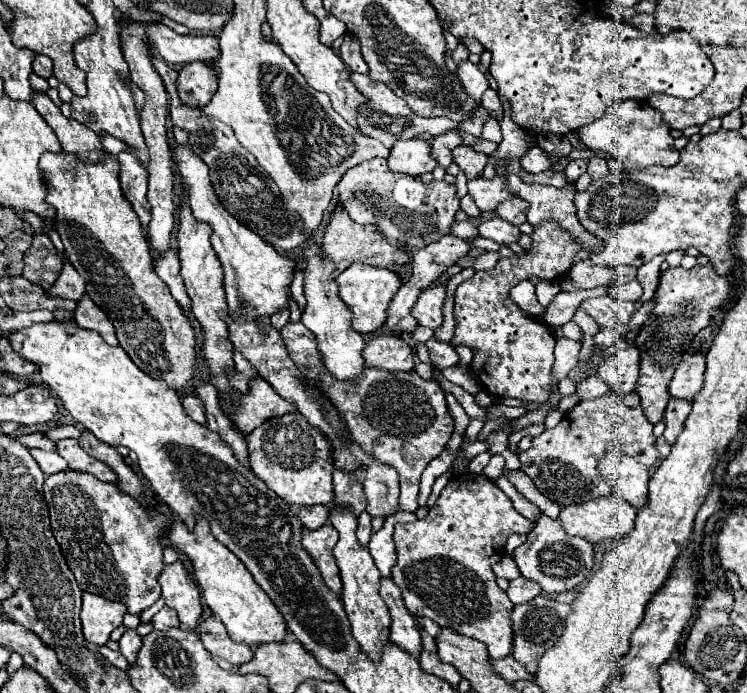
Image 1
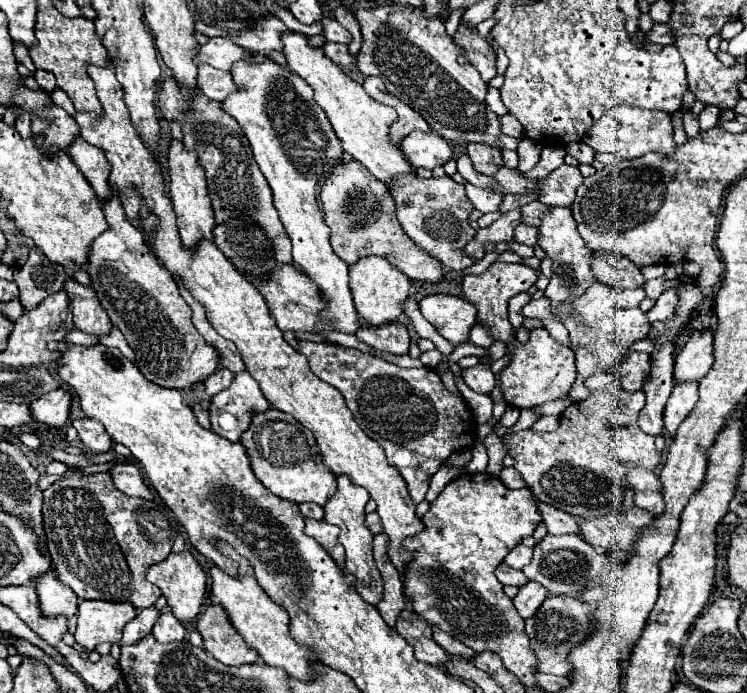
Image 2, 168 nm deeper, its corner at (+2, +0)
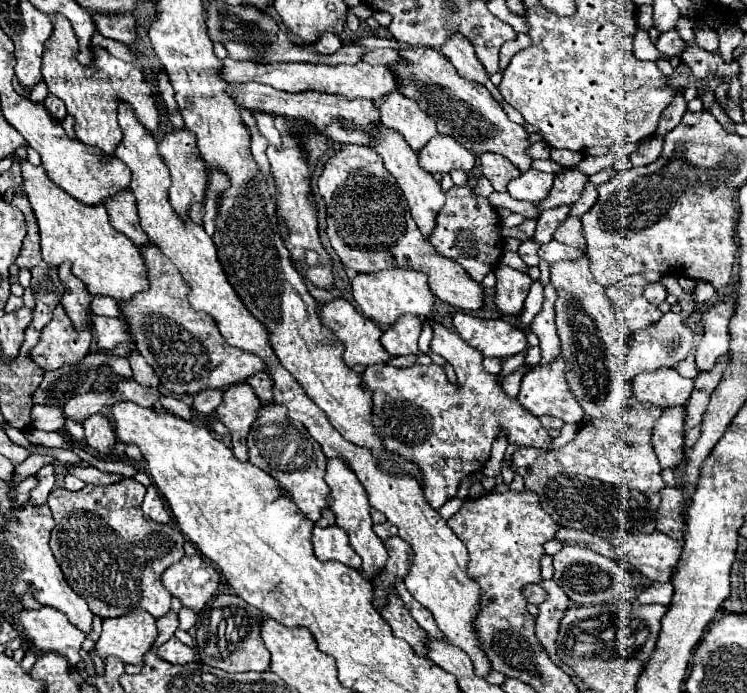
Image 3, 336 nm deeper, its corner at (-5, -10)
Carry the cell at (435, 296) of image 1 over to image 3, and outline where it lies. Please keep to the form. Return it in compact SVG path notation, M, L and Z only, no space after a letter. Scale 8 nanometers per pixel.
M457 312L453 316L453 326L465 342L491 358L507 358L529 346L527 334L503 320L481 320L465 312Z

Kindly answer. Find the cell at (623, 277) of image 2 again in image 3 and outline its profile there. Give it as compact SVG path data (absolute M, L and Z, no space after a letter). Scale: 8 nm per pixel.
M655 282L655 284L645 286L645 292L643 292L643 298L647 298L655 306L659 306L667 296L669 296L669 292L665 290L665 286L661 282Z

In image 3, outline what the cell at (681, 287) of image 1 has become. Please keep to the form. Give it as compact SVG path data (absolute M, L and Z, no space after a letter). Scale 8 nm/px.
M667 408L653 428L653 448L661 468L677 468L685 458L685 408Z

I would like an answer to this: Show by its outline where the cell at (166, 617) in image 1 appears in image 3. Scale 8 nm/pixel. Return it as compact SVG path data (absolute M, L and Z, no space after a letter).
M175 636L171 640L167 640L163 646L159 646L155 652L157 652L157 656L161 656L161 660L165 660L169 664L187 664L187 662L197 660L197 654L193 652L193 648L185 646Z

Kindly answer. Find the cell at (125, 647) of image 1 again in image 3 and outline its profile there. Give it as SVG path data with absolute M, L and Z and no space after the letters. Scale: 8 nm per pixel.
M169 610L163 618L159 618L159 620L157 620L159 636L157 636L157 640L155 640L155 646L153 646L153 648L159 648L161 644L165 644L165 642L173 636L173 632L177 630L177 626L179 626L179 618L177 618L177 614L175 614L173 610Z

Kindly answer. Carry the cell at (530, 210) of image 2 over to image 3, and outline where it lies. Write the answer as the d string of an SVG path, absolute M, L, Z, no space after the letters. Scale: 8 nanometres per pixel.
M569 216L555 232L555 240L573 248L585 248L585 238L581 236L581 218Z

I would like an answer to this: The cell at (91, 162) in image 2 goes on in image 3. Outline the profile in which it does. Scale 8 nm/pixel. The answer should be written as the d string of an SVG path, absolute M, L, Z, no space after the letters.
M119 192L117 196L109 198L105 202L105 208L109 212L109 218L113 222L113 228L123 232L137 248L143 248L149 244L149 236L139 226L139 216L137 216L137 202L133 200L131 192Z

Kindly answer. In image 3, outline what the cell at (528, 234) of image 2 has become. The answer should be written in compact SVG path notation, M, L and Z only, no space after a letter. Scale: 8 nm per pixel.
M551 240L549 244L543 244L539 248L539 258L553 264L553 262L561 262L561 260L579 260L583 256L583 252L579 252L577 248L565 246L557 240Z

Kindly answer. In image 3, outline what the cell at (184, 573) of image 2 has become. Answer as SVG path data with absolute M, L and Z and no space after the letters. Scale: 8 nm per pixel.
M201 554L185 556L163 572L163 586L177 596L183 606L199 612L217 592L219 574Z

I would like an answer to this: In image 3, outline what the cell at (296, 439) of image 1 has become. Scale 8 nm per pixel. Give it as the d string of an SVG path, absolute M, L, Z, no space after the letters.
M279 404L263 406L259 408L257 420L249 430L247 448L249 448L249 462L253 462L253 466L265 470L277 482L281 482L285 492L293 496L293 502L299 506L299 510L311 522L317 522L321 518L321 510L327 506L329 496L329 486L323 480L327 458L317 440L307 432L307 428L301 422L289 420L285 414L285 406Z

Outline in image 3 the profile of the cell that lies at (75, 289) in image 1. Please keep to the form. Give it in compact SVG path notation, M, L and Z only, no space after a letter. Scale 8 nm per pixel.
M59 304L51 322L41 330L39 344L31 350L31 358L47 372L61 368L63 364L75 364L89 352L93 334L89 328L77 330Z

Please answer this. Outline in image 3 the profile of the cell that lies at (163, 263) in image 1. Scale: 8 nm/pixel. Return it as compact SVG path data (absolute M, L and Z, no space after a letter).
M255 374L255 376L251 376L249 380L247 380L247 384L255 390L255 394L257 394L257 398L261 400L261 402L267 402L267 404L273 404L273 378L269 378L269 376L265 376L265 374Z

